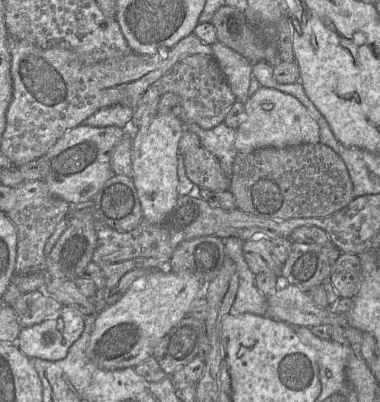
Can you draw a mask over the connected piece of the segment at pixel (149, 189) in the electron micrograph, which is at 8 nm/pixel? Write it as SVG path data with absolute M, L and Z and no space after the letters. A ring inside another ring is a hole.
M156 114L136 132L132 144L132 180L142 207L143 219L152 224L161 223L175 207L178 200L179 179L177 164L179 141L184 124L176 115Z

